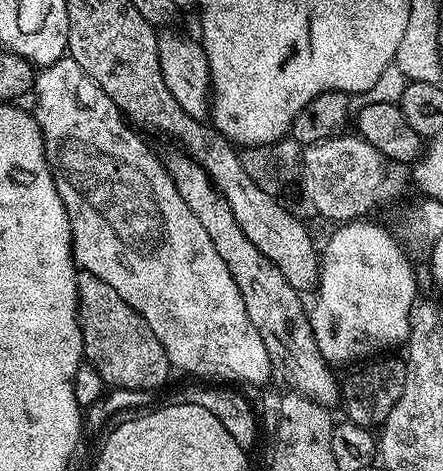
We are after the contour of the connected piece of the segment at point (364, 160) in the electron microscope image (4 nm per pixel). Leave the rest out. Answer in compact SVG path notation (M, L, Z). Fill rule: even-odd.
M341 135L303 146L304 189L314 203L316 213L331 223L355 221L369 216L381 196L386 174L386 158L358 135Z

